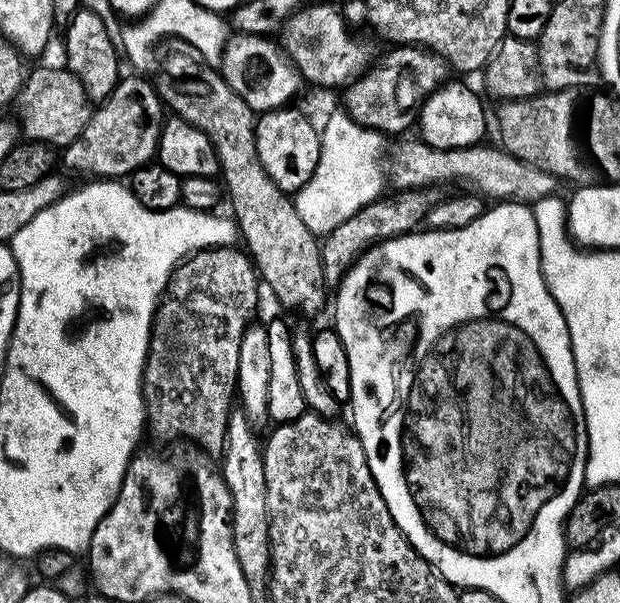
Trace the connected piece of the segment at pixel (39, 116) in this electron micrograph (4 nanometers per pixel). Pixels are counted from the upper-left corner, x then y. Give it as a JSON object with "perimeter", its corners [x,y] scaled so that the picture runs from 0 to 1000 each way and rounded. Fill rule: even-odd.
{"perimeter":[[[68,109],[63,116],[50,114],[26,169],[35,174],[37,196],[32,196],[32,202],[40,227],[89,245],[105,245],[129,229],[148,187],[148,164],[135,139],[129,139],[126,128],[105,113],[85,116],[81,109]]]}

